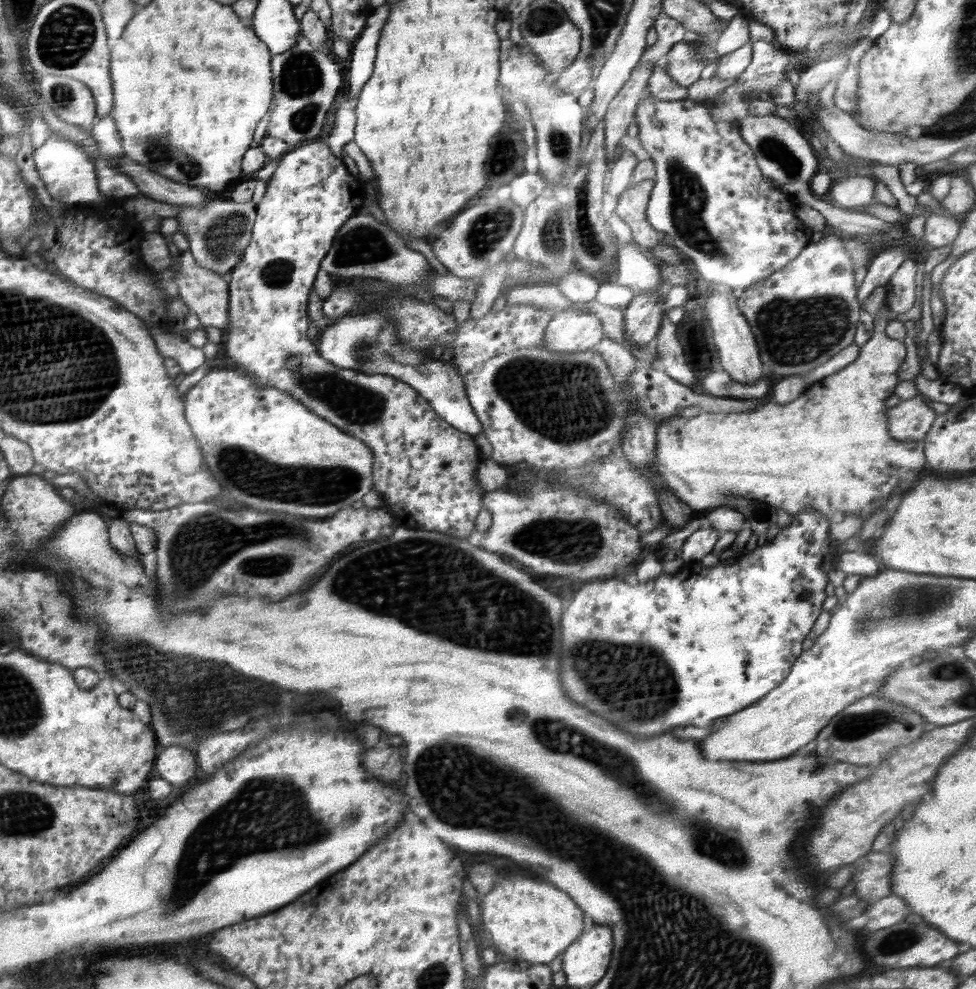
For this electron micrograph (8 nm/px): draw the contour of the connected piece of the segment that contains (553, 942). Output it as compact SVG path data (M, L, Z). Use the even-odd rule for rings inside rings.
M508 876L502 878L502 882L492 888L490 894L484 896L479 902L482 908L483 924L486 924L486 933L492 936L494 946L500 956L510 956L513 959L522 959L532 964L548 964L558 954L563 953L570 945L574 944L582 932L582 911L576 906L577 901L570 898L569 893L558 890L546 882L532 880L528 876Z

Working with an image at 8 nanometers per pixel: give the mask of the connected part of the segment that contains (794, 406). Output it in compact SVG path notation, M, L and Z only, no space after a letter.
M887 300L883 302L883 307L879 310L879 314L874 316L874 333L873 336L860 348L858 359L844 367L844 369L814 382L806 392L794 400L790 404L776 404L772 401L768 401L760 408L753 408L746 412L734 412L730 413L713 413L713 412L701 412L694 418L688 418L682 415L674 415L672 418L666 418L665 422L657 425L657 437L655 446L655 458L654 468L656 468L656 474L660 476L660 480L664 482L664 486L668 490L674 492L676 498L684 500L690 508L694 510L714 510L718 506L724 506L724 498L726 498L726 492L728 492L728 498L730 496L742 496L742 498L750 498L750 500L762 500L778 510L784 510L791 516L796 516L803 508L810 506L810 508L817 509L818 512L824 512L826 515L830 515L835 511L845 512L850 514L853 512L856 516L861 516L865 521L874 510L878 510L880 506L886 504L888 496L892 496L892 492L900 486L900 490L906 490L908 488L908 480L916 478L922 468L926 466L928 460L924 460L924 442L922 440L916 441L901 441L896 440L890 436L889 423L888 423L888 409L884 406L884 403L888 397L894 395L896 386L898 385L898 368L902 366L904 362L904 356L906 356L906 350L904 350L904 343L900 340L895 340L892 337L886 336L887 314L892 310L887 305Z

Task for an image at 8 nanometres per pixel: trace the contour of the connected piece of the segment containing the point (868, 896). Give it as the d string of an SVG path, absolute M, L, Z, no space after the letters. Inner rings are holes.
M870 852L868 864L866 856L861 858L862 860L856 861L856 870L853 873L856 892L852 895L872 903L890 895L890 872L894 866L894 856Z

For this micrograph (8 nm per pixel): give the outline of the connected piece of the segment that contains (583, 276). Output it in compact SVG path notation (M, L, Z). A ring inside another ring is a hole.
M573 270L559 279L556 285L570 299L570 302L583 304L594 301L600 282L590 272Z

